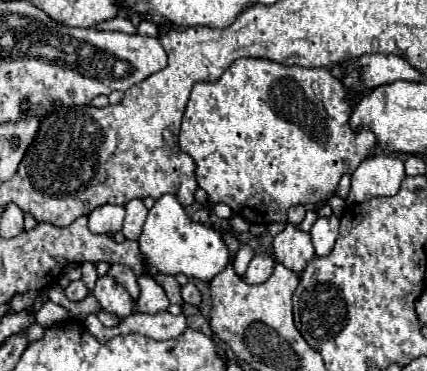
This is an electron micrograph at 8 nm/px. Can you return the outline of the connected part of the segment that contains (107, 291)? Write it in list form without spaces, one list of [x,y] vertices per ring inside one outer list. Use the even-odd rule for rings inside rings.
[[[103,275],[97,279],[93,295],[97,297],[103,311],[119,317],[121,321],[123,321],[123,317],[129,317],[133,313],[131,295],[121,285],[117,285],[115,279],[109,275]]]

